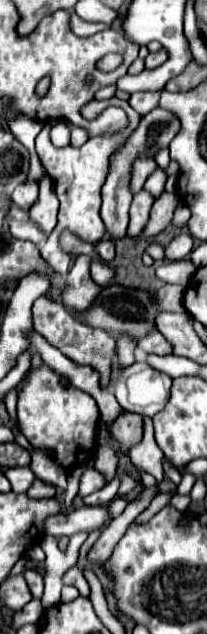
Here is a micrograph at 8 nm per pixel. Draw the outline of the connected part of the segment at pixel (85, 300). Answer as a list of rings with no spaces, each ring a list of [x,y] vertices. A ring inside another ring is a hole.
[[[78,255],[64,281],[62,305],[76,313],[86,313],[102,293],[102,287],[90,279],[88,265],[90,265],[90,257]]]

